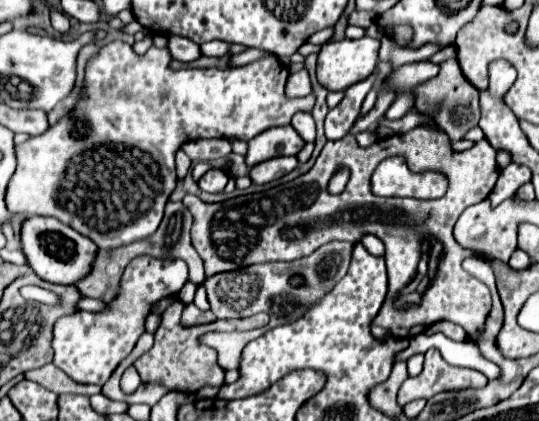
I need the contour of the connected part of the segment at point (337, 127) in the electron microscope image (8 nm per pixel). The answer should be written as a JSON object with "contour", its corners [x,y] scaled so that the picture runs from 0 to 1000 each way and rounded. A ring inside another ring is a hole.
{"contour":[[[690,176],[683,190],[672,190],[668,200],[657,200],[653,209],[646,209],[638,238],[609,266],[605,290],[601,290],[601,314],[605,314],[609,333],[631,333],[649,314],[660,280],[668,276],[668,252],[675,242],[679,223],[686,219],[694,190],[698,190],[698,176]]]}

